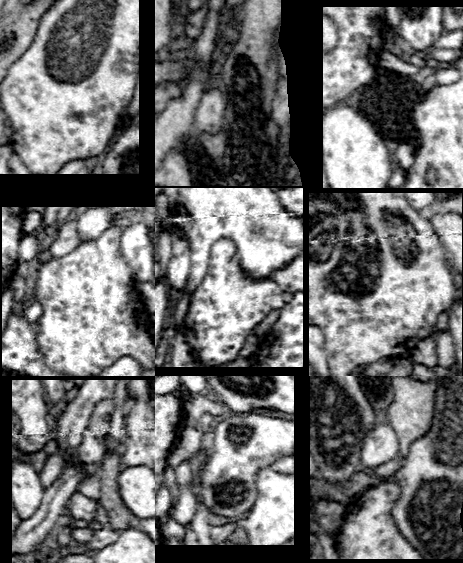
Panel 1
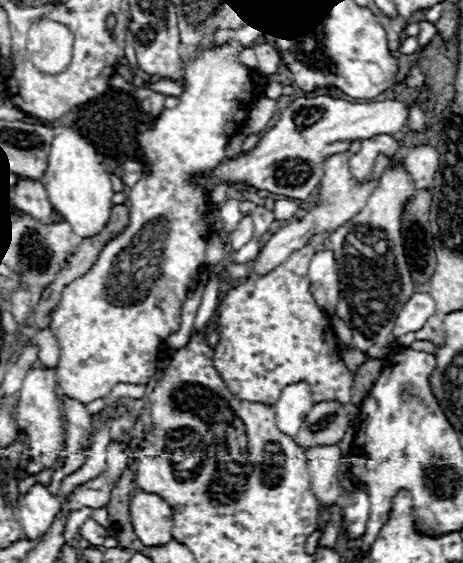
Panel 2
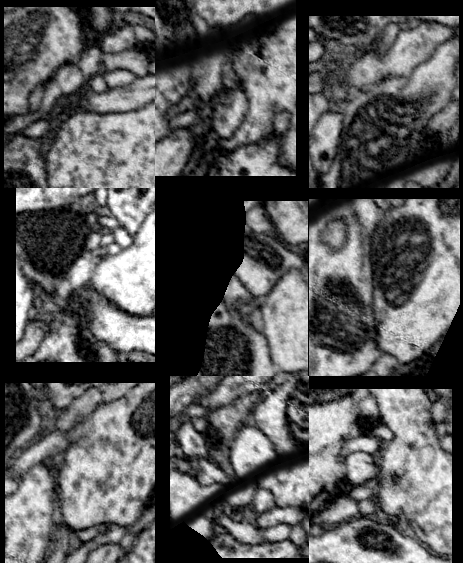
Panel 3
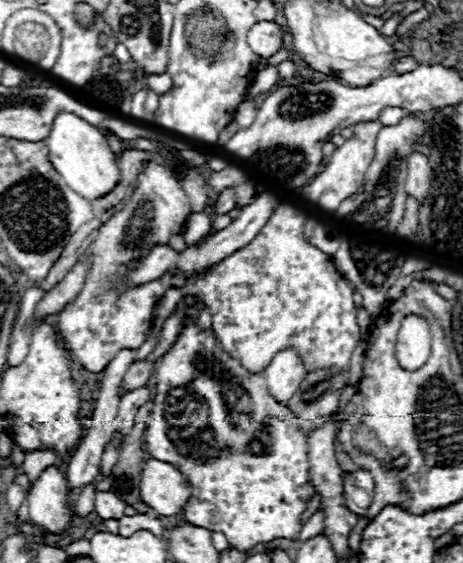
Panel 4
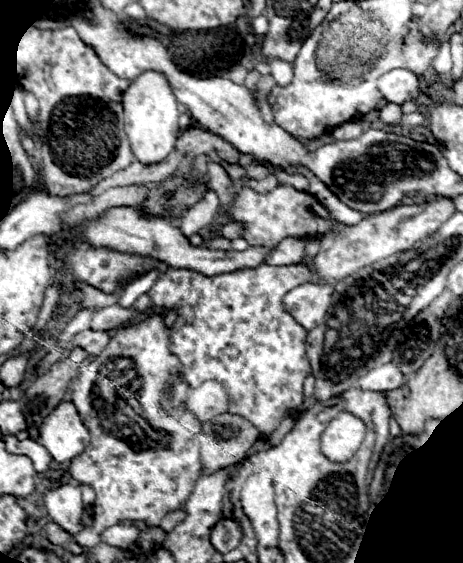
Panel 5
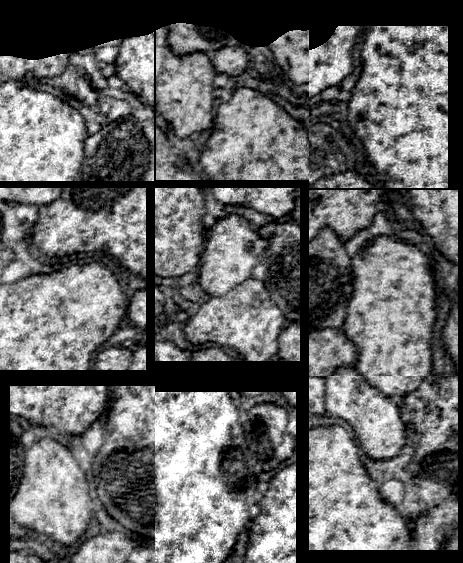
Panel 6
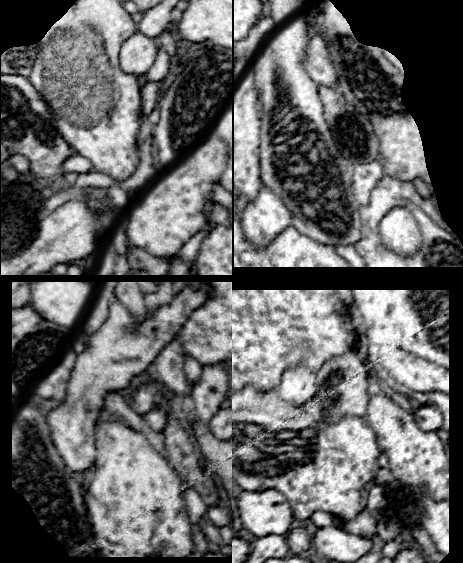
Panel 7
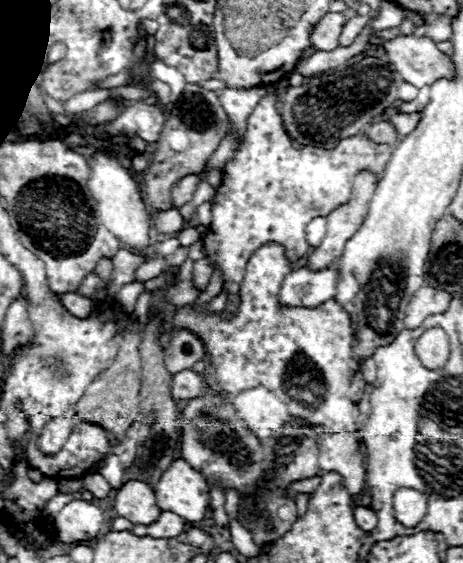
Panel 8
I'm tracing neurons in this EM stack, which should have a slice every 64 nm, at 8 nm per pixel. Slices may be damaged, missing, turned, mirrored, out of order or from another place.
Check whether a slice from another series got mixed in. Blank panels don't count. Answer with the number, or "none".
6

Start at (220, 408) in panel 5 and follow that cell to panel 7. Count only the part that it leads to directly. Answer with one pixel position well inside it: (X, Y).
(298, 388)

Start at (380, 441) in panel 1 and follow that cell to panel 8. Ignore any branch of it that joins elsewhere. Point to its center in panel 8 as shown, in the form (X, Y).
(428, 301)

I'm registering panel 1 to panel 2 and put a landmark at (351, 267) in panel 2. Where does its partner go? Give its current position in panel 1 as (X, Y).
(314, 406)

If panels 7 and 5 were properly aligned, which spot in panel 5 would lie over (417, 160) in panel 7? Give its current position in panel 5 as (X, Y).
(421, 416)

